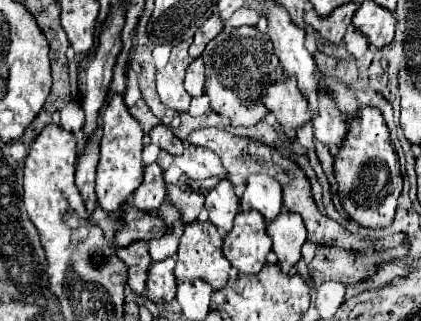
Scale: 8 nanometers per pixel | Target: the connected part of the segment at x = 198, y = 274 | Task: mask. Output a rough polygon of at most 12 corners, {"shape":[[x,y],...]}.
{"shape":[[211,222],[185,226],[175,260],[177,282],[201,278],[215,290],[231,264]]}

